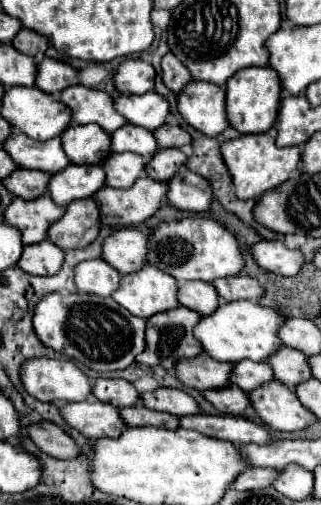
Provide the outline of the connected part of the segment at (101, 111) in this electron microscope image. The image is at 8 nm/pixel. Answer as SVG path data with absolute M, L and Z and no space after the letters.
M69 86L59 94L59 100L65 102L73 110L73 120L77 124L99 124L105 132L113 134L127 120L115 110L113 96L105 90L95 90L87 86Z

